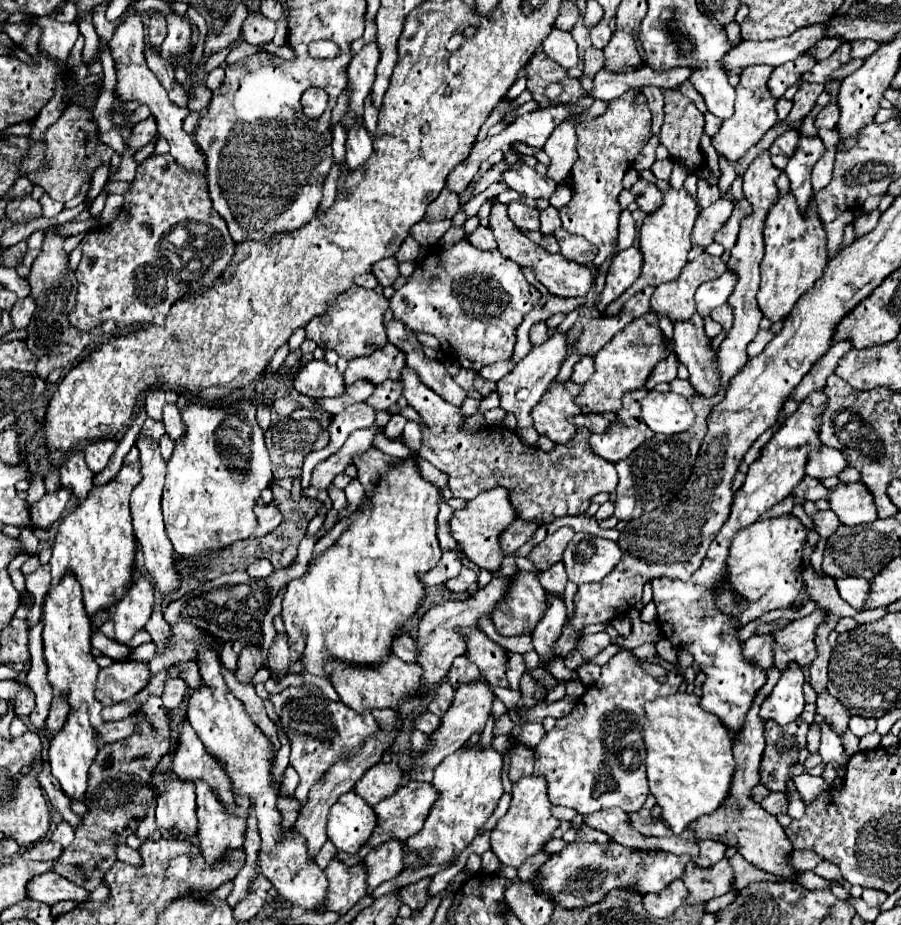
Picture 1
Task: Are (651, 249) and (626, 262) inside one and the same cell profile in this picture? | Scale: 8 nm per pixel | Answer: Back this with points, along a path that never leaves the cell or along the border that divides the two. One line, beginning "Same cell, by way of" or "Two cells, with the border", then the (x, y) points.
Two cells, with the border (604, 314), (605, 309), (616, 298), (623, 295), (640, 276), (643, 256), (636, 245)

